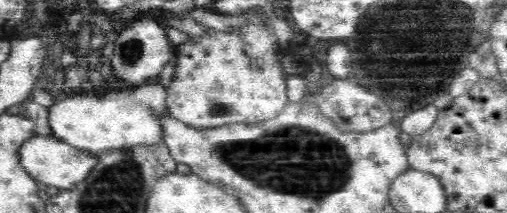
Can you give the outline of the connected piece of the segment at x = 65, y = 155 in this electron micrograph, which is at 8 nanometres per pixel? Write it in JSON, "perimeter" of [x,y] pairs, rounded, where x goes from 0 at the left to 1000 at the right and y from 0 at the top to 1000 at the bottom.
{"perimeter":[[[71,638],[39,700],[45,784],[59,812],[67,845],[114,883],[120,901],[144,897],[164,859],[179,808],[193,784],[197,742],[156,695],[144,695],[136,671],[110,643]]]}

